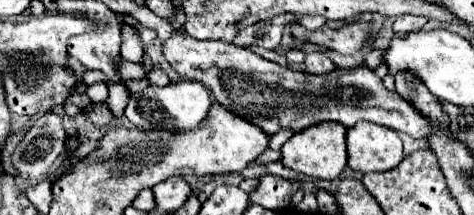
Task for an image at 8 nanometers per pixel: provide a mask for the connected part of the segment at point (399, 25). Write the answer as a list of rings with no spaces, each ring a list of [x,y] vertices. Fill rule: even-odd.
[[[398,16],[396,20],[394,20],[394,26],[392,26],[392,30],[394,32],[416,32],[416,30],[420,30],[422,26],[426,24],[426,18],[422,18],[422,16]]]

